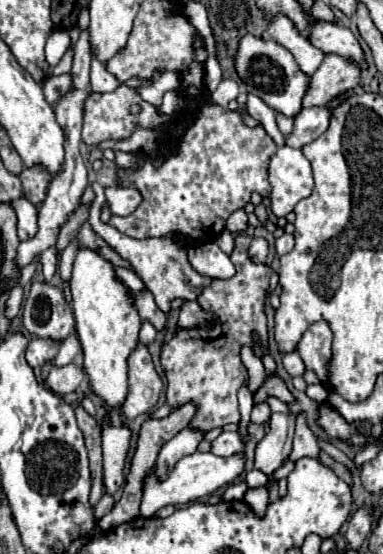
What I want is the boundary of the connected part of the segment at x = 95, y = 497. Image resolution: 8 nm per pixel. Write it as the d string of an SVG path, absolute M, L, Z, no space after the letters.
M81 406L75 408L77 424L85 436L85 448L89 452L89 468L91 468L91 494L89 504L95 506L103 496L103 470L101 470L101 428Z

